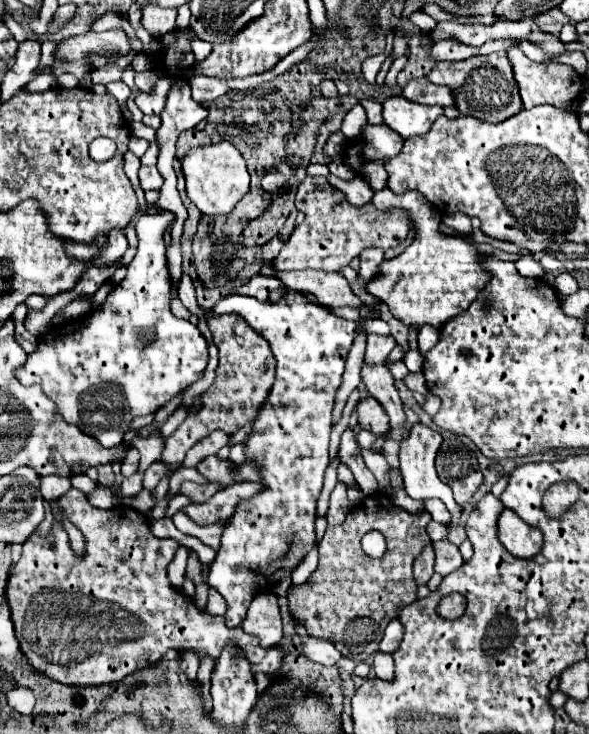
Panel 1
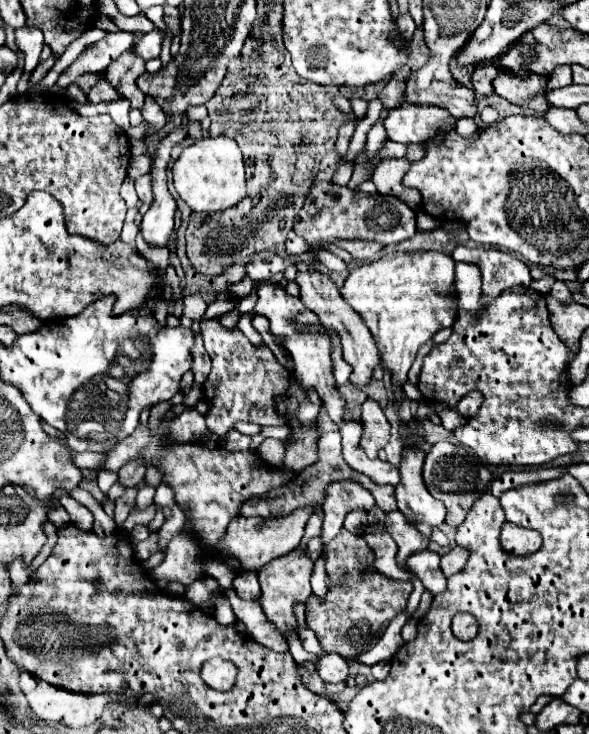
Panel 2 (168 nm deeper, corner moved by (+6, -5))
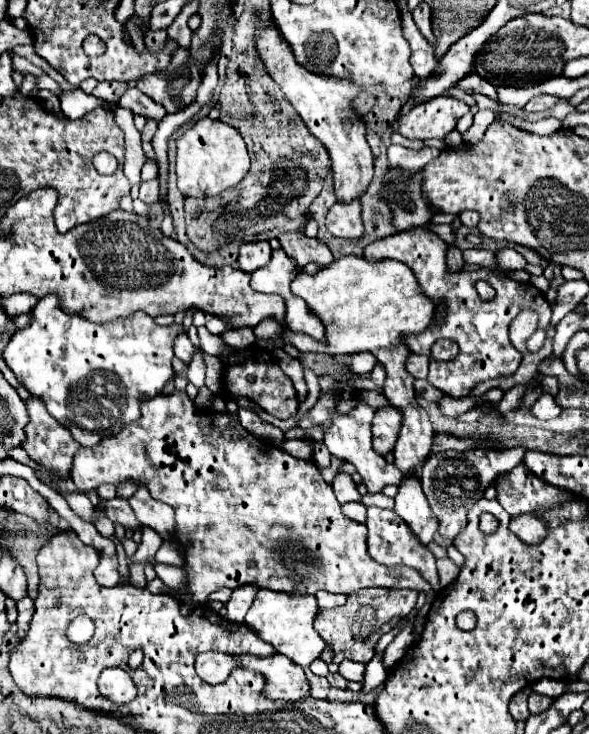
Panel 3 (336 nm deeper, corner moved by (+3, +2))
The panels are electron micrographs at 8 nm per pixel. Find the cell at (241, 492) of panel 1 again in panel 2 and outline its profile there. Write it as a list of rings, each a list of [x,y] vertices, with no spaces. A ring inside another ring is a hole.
[[[324,432],[318,440],[318,462],[308,466],[306,470],[300,470],[294,474],[292,480],[288,480],[288,484],[282,484],[278,488],[274,488],[272,492],[264,494],[264,496],[256,496],[252,500],[246,500],[240,508],[240,516],[260,516],[260,518],[272,518],[272,516],[288,516],[292,510],[300,508],[300,506],[314,506],[314,504],[322,504],[324,500],[324,486],[328,482],[334,480],[352,480],[362,484],[366,490],[370,490],[378,500],[375,499],[376,505],[382,508],[384,512],[397,510],[395,499],[395,487],[392,485],[378,485],[372,484],[372,480],[368,480],[368,476],[352,470],[348,464],[344,464],[342,452],[340,452],[342,444],[340,444],[340,434],[338,432]],[[392,504],[392,506],[390,506]]]

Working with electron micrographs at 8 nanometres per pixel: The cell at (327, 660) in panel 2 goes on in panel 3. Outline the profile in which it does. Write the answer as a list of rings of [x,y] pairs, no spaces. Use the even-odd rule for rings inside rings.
[[[343,661],[343,663],[339,663],[339,675],[343,675],[347,681],[363,683],[365,665],[363,663],[355,663],[355,661]]]

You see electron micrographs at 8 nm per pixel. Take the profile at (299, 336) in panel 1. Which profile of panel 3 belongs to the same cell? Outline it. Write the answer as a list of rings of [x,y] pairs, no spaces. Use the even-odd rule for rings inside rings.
[[[357,353],[357,355],[353,355],[353,359],[349,363],[349,369],[353,373],[371,373],[375,363],[377,363],[377,359],[373,359],[371,353]]]

